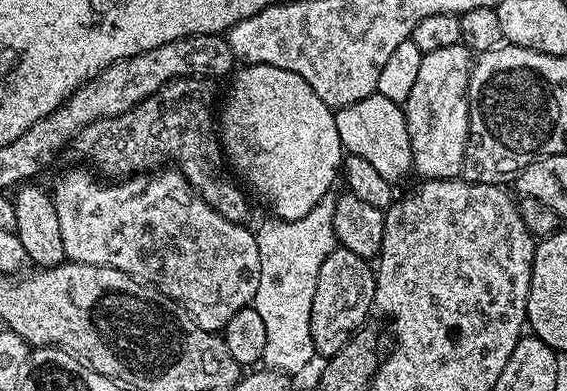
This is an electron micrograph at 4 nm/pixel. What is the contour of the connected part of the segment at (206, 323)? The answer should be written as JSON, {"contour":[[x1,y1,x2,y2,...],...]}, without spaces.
{"contour":[[164,167,151,175,136,175,119,183,104,183,108,185,92,181,93,174,85,169,70,170,57,183,56,189,51,190,68,261,117,269,144,283,153,281,156,284,153,286,175,299,196,320,198,327,214,334,223,331,238,311,255,302,258,275,262,271,255,232,251,228,248,230,247,224,218,215,218,211,214,211,214,207,210,207,210,203,193,190,179,169]]}

